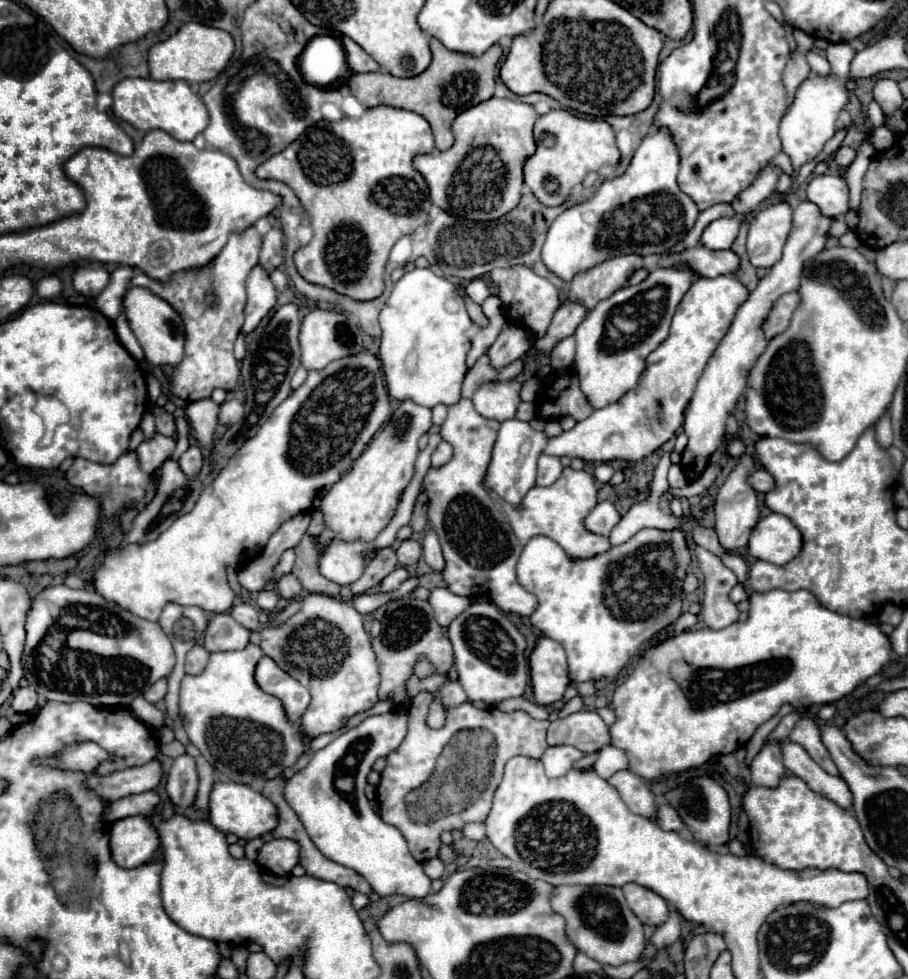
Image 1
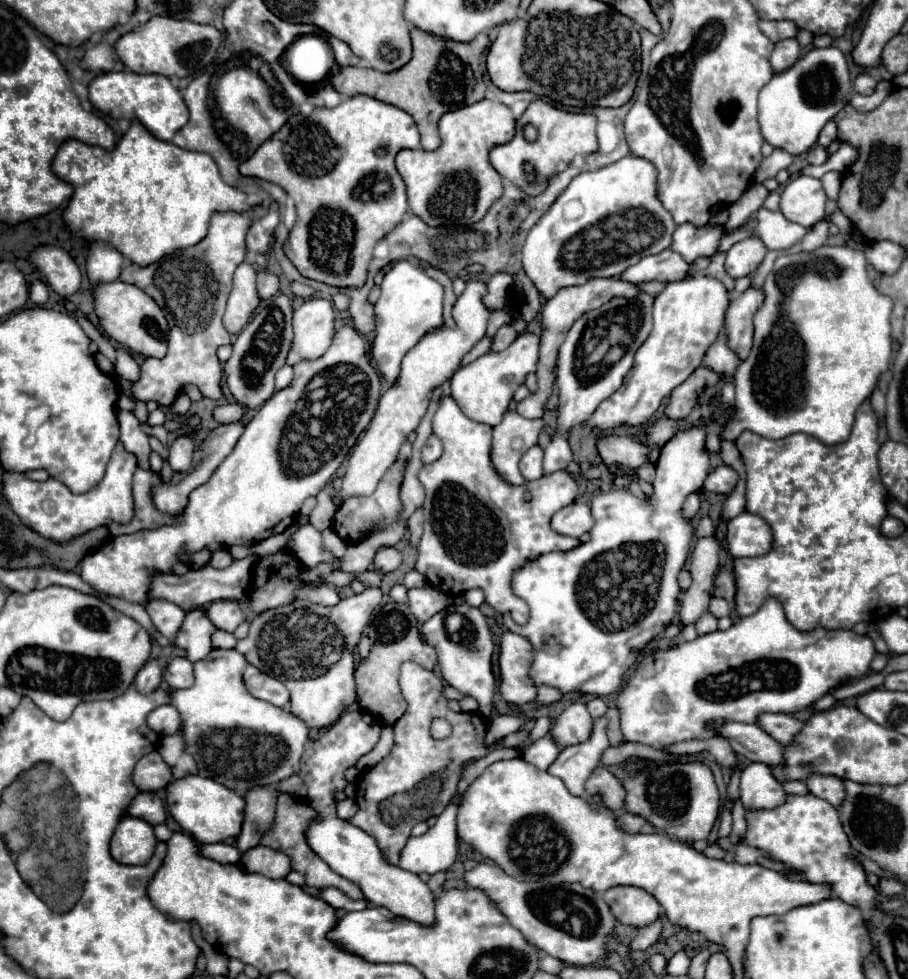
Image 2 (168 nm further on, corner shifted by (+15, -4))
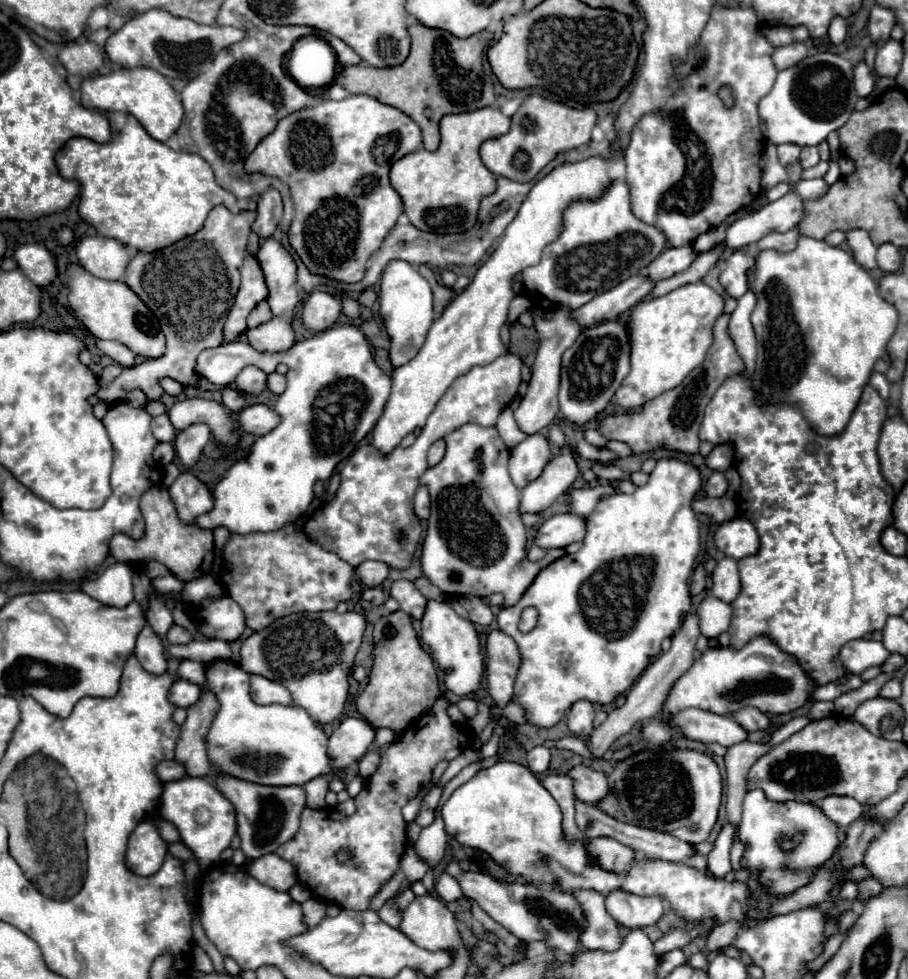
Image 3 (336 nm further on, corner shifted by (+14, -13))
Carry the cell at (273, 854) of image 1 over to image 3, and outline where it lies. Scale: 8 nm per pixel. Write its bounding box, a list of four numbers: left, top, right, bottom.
[247,854,297,890]

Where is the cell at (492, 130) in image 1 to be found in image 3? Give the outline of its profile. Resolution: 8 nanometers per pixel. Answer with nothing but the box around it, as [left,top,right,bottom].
[391,108,511,234]

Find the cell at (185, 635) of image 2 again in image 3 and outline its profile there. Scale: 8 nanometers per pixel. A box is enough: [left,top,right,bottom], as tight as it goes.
[167,626,193,644]

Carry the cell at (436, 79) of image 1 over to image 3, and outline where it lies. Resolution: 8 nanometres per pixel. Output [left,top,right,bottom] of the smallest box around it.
[335,24,495,150]

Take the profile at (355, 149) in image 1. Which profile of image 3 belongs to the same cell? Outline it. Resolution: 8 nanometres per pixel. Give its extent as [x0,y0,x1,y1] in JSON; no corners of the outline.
[245,79,423,284]

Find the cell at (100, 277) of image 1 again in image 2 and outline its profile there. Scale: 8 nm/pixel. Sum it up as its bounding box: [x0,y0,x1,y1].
[30,245,80,297]

